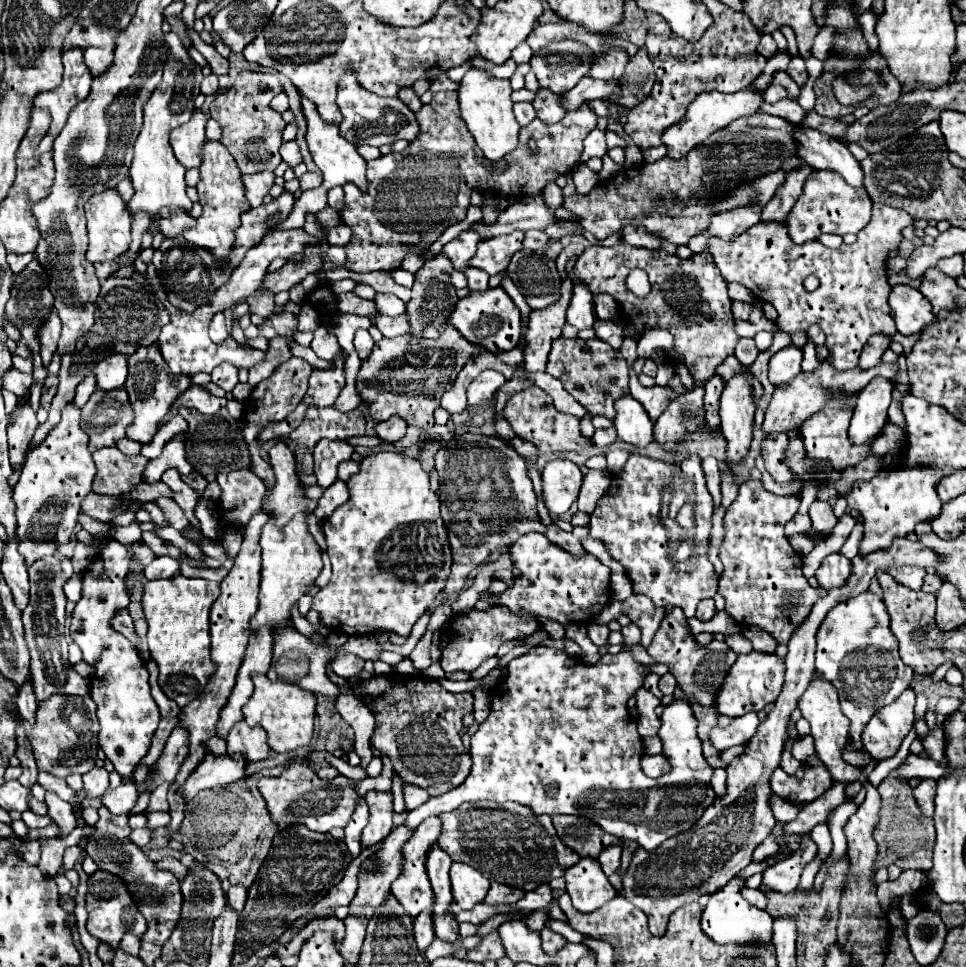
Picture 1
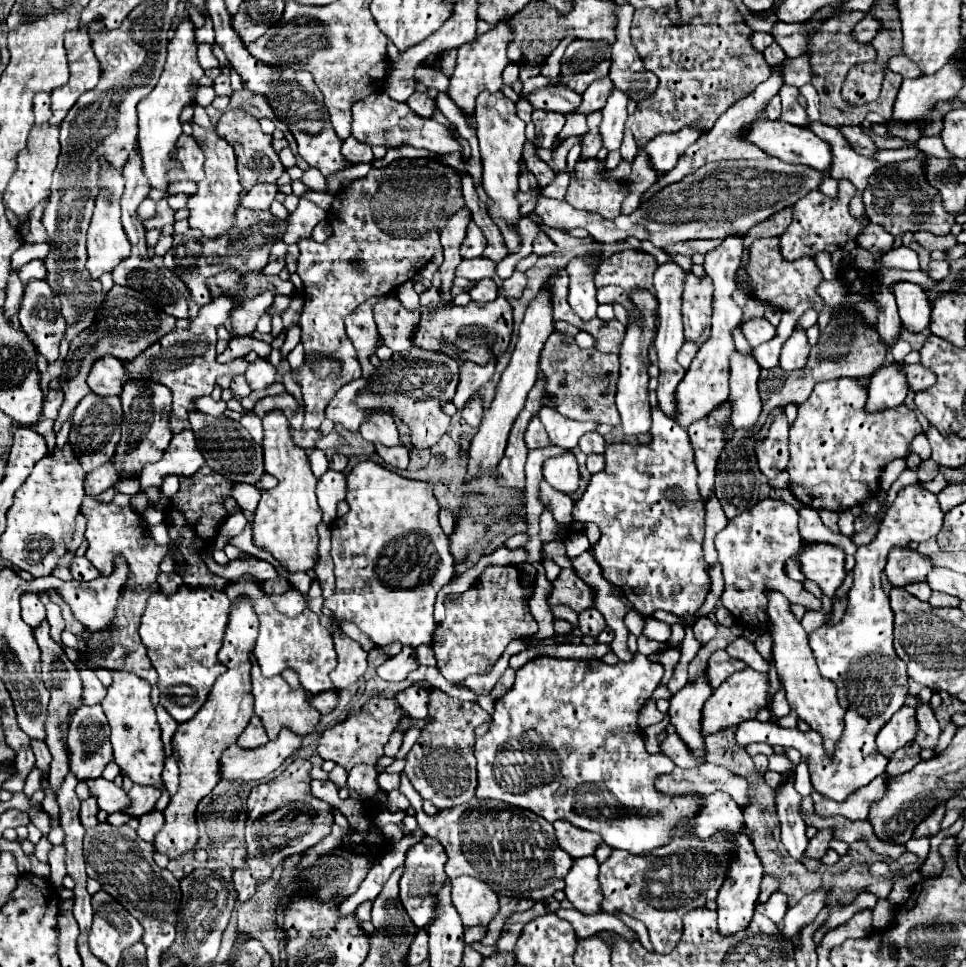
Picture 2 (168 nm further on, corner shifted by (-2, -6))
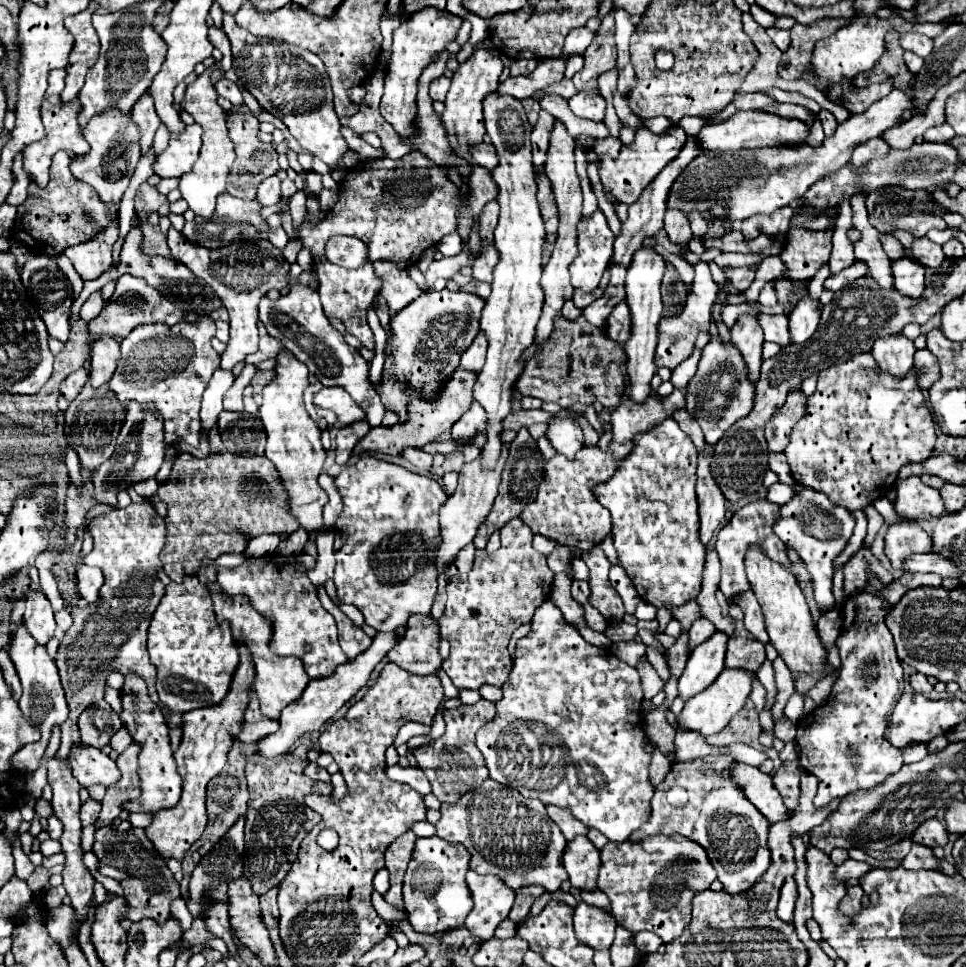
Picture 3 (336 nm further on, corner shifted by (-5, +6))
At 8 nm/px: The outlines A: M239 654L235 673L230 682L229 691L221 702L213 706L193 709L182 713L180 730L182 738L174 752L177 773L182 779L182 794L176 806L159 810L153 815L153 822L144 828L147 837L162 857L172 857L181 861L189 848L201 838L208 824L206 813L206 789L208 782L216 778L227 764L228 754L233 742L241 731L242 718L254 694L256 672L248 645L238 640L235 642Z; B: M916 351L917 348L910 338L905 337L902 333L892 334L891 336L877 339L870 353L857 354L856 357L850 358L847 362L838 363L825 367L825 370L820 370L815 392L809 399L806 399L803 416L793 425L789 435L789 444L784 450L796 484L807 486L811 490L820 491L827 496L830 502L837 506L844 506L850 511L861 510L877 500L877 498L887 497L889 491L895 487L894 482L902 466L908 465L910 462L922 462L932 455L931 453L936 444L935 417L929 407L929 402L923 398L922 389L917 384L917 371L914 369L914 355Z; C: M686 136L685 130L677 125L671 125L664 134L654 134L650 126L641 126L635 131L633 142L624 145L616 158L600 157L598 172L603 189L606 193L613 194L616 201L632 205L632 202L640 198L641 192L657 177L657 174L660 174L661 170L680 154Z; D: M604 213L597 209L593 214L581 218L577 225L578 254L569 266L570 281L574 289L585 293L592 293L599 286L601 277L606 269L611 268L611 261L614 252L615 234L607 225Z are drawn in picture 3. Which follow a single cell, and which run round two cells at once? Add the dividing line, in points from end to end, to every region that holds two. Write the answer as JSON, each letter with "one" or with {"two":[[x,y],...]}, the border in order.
{"A":"one","B":{"two":[[870,352],[876,364],[882,370],[895,377],[901,378],[913,369]]},"C":"one","D":"one"}

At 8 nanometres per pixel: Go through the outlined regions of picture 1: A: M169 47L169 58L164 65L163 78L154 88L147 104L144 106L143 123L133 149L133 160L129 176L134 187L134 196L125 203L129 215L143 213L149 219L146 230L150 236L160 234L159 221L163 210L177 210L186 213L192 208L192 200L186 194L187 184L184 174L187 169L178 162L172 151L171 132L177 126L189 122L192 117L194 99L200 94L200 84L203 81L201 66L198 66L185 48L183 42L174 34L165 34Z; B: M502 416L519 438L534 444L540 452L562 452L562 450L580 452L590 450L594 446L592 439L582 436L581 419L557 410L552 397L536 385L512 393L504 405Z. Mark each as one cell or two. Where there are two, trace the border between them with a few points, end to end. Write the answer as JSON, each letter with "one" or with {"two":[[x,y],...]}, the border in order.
{"A":"one","B":"one"}

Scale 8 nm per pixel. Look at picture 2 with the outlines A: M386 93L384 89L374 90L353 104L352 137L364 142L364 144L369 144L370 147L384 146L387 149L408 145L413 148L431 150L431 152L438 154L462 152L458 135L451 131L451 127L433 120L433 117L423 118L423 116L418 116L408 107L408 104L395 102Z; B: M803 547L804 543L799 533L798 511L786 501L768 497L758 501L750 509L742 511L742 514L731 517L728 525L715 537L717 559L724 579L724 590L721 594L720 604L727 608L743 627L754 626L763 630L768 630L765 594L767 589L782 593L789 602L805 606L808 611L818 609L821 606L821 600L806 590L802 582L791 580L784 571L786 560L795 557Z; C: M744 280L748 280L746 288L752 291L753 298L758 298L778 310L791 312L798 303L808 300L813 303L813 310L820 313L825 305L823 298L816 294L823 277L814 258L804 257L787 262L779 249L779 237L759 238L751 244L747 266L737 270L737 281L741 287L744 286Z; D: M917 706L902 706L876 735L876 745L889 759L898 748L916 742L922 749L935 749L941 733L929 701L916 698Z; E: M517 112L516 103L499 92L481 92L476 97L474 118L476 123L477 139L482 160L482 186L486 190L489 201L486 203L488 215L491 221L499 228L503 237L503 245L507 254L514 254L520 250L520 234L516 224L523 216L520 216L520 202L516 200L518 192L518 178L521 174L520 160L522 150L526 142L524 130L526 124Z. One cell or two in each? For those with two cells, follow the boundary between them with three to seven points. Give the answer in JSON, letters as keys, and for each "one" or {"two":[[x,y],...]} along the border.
{"A":"one","B":"one","C":"one","D":{"two":[[915,709],[915,717],[918,724],[915,740]]},"E":"one"}

